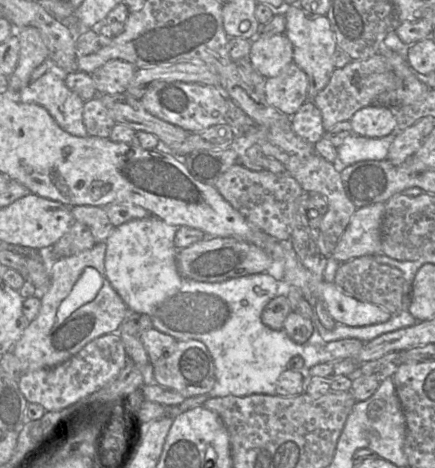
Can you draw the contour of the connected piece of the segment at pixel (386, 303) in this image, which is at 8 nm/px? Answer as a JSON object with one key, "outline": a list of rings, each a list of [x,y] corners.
{"outline":[[[369,255],[341,263],[334,284],[345,294],[359,301],[380,306],[391,314],[408,310],[412,299],[412,283],[404,278],[403,273],[395,267],[378,263],[374,256]]]}

